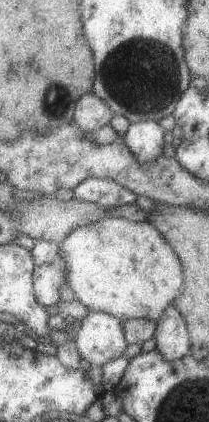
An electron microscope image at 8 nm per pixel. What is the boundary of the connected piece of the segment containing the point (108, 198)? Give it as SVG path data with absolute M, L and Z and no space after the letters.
M87 178L72 189L72 198L75 201L95 203L99 207L111 209L111 207L132 204L136 195L111 179Z

